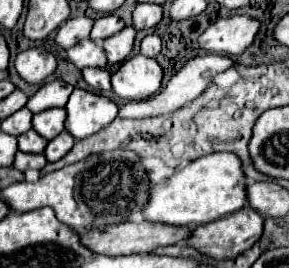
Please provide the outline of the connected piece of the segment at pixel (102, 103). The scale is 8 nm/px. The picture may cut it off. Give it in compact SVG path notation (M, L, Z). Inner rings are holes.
M74 88L66 104L66 112L66 130L76 140L82 140L108 126L118 116L118 106L106 96Z

